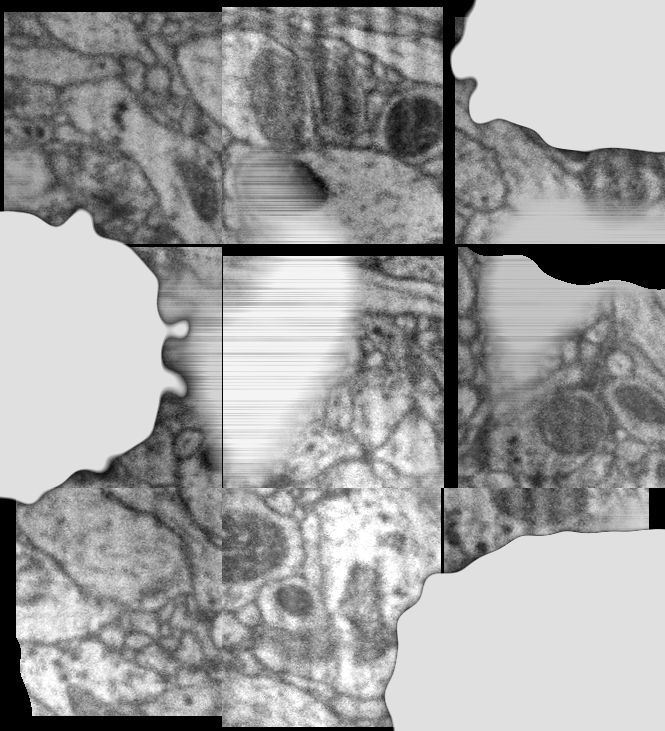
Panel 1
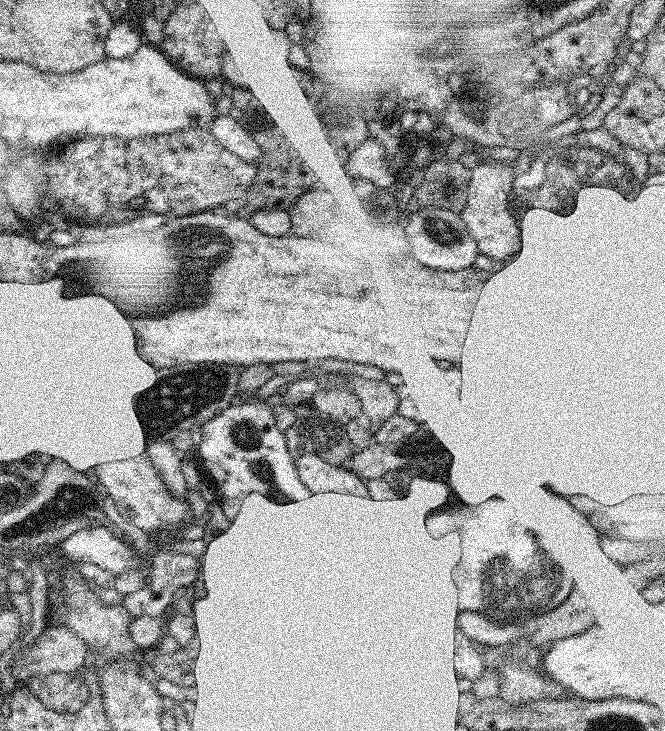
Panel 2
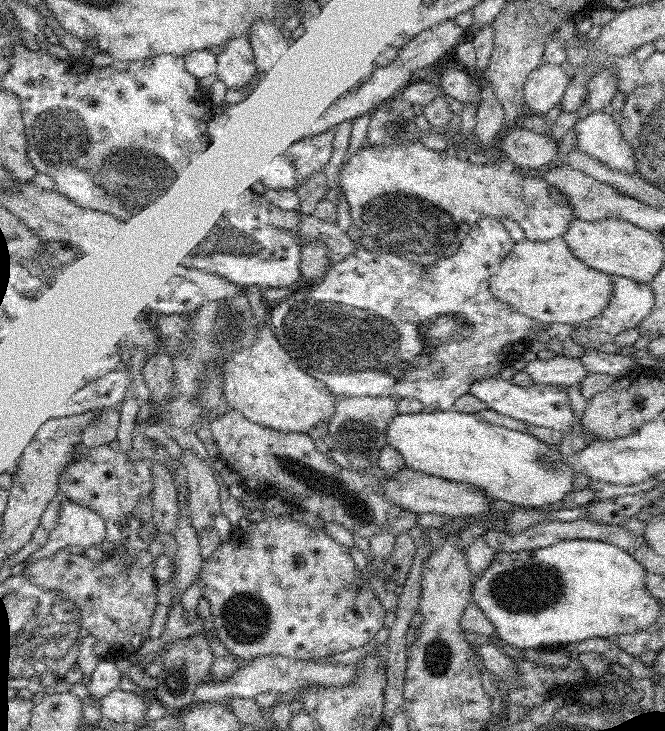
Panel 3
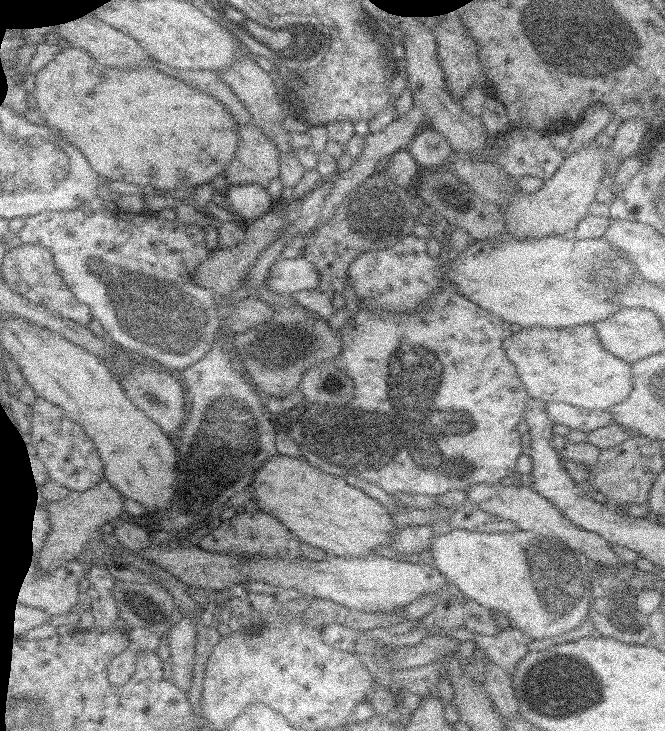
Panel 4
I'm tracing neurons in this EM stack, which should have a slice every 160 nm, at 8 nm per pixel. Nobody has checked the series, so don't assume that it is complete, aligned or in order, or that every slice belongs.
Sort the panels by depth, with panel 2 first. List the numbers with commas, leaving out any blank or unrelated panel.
2, 1, 4, 3

